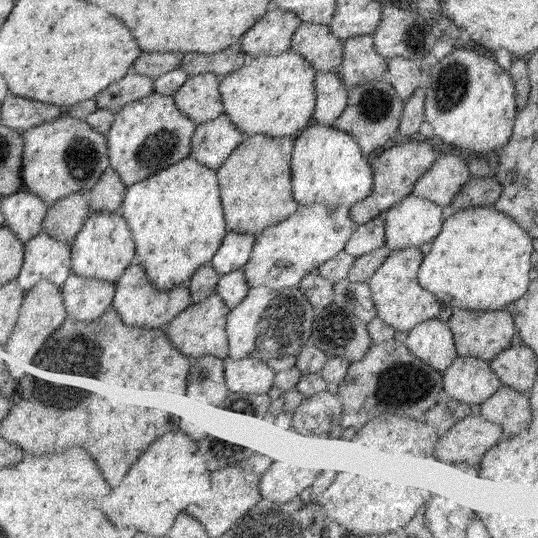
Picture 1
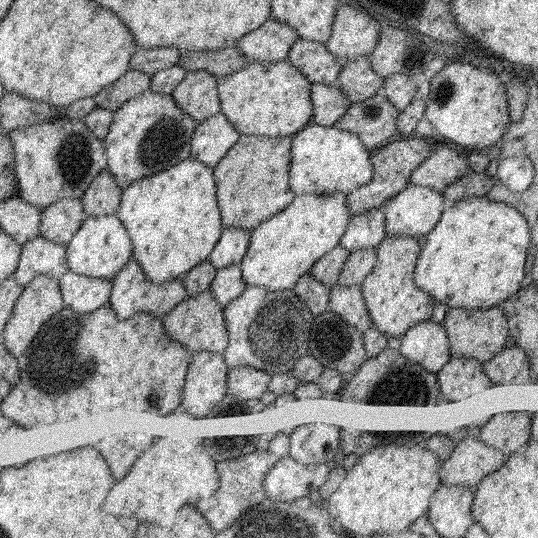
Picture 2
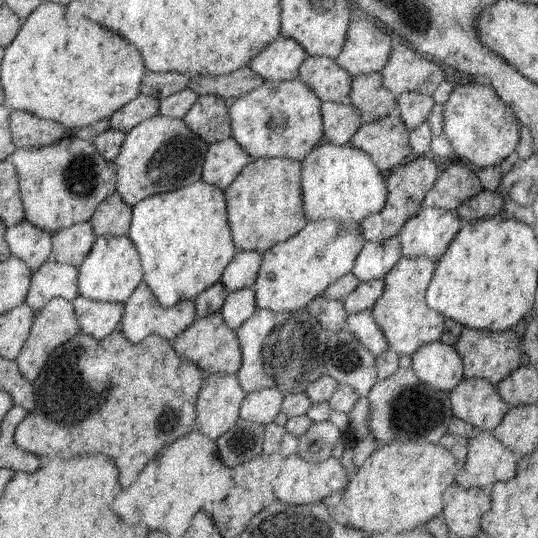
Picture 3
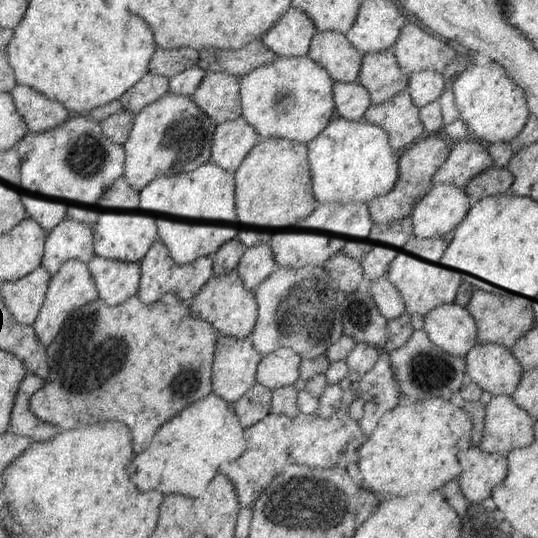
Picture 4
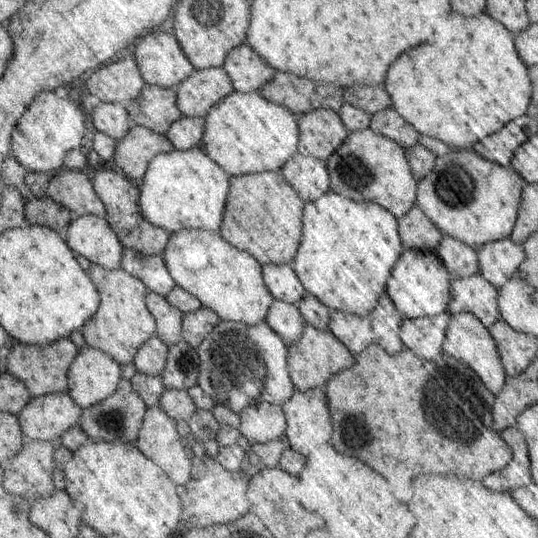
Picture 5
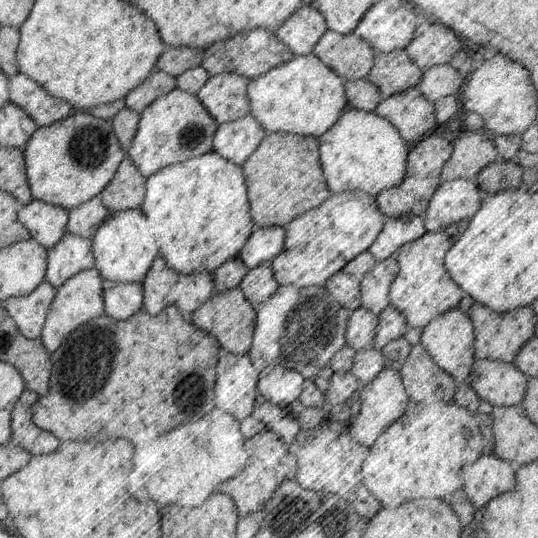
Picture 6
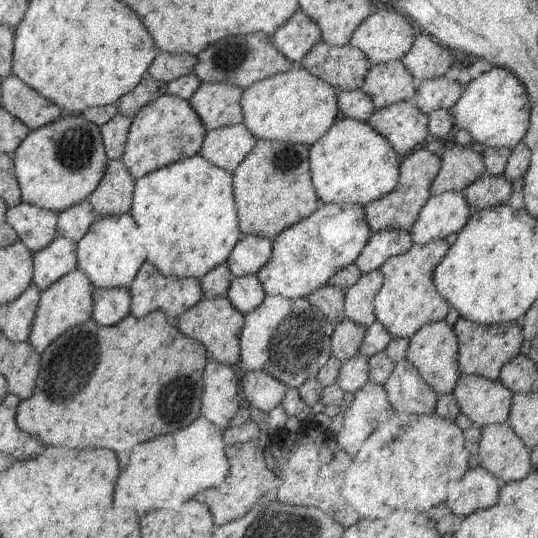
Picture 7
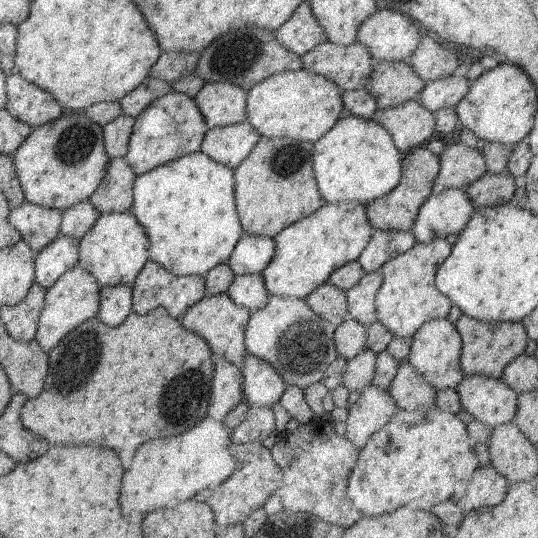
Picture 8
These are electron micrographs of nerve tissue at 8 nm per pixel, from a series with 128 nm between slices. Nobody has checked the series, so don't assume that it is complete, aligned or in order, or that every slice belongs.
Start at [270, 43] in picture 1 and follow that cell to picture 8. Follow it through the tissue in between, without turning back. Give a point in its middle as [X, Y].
[302, 33]

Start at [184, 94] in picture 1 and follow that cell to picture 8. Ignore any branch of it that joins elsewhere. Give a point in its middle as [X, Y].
[222, 104]

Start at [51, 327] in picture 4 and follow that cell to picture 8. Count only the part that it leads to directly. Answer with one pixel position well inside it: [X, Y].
[73, 298]

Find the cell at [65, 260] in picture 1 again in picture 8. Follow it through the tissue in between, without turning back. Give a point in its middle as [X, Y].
[62, 254]

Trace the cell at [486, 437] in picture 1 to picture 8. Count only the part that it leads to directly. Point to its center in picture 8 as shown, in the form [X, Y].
[511, 454]

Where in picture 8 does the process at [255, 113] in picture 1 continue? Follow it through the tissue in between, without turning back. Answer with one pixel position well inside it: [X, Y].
[298, 106]

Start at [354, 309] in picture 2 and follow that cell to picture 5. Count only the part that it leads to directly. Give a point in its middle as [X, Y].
[150, 360]

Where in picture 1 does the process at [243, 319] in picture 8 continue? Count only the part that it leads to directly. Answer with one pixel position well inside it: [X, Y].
[198, 332]

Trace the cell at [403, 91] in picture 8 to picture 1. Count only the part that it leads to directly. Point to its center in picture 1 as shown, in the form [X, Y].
[360, 64]

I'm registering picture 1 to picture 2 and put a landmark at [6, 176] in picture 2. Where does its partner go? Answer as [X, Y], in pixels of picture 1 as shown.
[10, 168]

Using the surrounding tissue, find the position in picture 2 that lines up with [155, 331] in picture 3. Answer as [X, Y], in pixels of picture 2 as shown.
[145, 306]

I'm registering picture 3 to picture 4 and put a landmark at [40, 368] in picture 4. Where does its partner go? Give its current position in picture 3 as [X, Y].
[28, 400]

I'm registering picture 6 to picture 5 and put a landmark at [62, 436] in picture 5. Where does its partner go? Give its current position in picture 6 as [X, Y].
[478, 401]

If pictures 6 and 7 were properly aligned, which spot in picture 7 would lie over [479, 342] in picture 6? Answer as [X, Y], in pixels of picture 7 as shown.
[460, 357]

